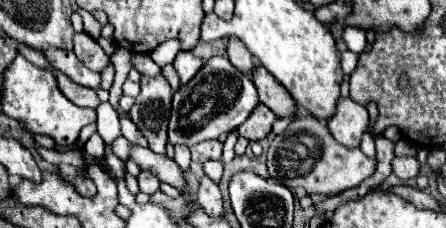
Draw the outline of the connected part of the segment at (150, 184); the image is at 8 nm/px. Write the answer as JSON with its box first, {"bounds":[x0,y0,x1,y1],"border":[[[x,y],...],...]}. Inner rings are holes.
{"bounds":[137,170,159,196],"border":[[[141,170],[139,176],[137,176],[137,182],[139,182],[139,190],[145,192],[145,194],[149,194],[149,196],[159,190],[159,180],[157,180],[157,176],[153,176],[151,172]]]}

